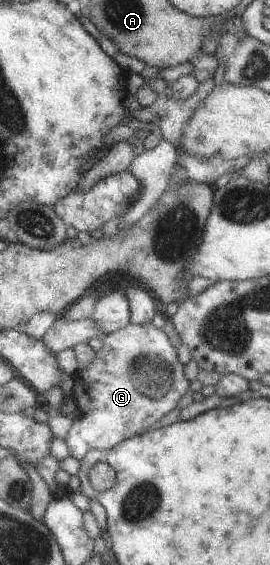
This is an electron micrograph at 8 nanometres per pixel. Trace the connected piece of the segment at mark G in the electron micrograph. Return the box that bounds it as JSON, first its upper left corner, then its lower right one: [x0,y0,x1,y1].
[72,323,189,449]

